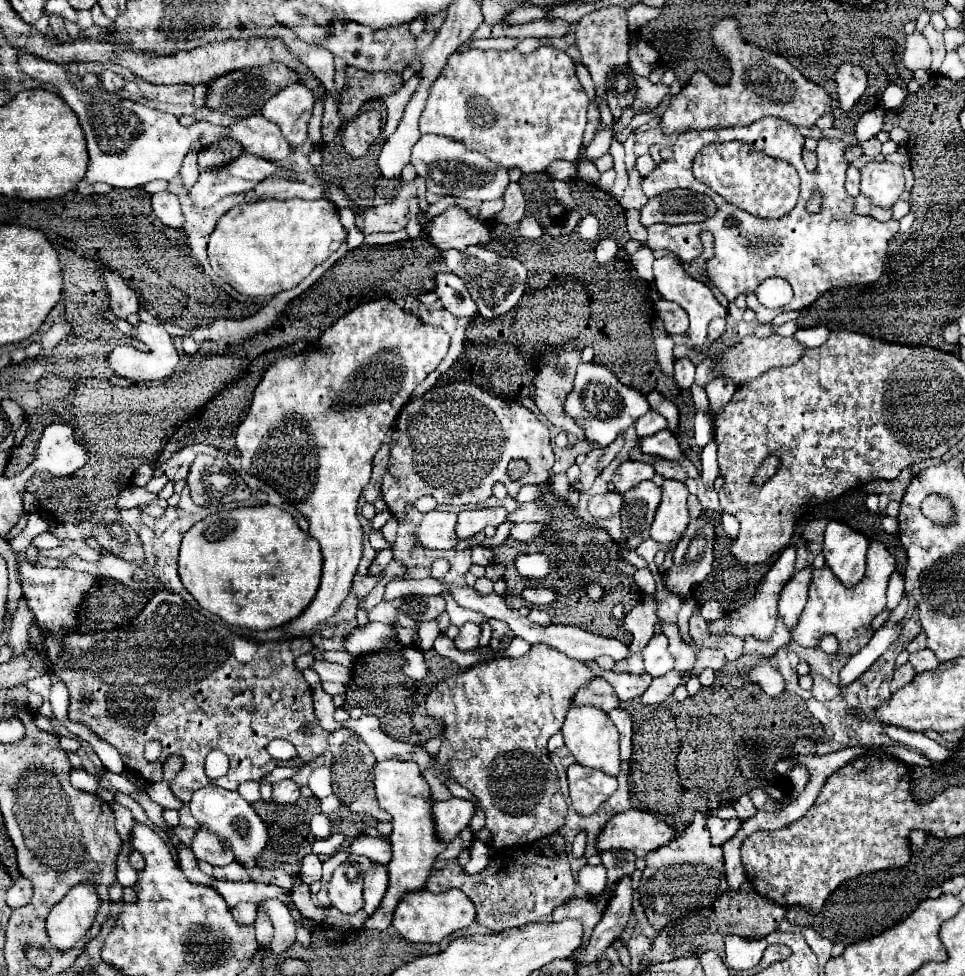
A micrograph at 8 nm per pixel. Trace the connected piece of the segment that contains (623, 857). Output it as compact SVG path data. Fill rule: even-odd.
M612 850L612 852L602 852L600 856L602 856L602 864L608 868L608 886L614 884L620 876L632 874L636 870L634 866L636 856L632 856L632 852Z

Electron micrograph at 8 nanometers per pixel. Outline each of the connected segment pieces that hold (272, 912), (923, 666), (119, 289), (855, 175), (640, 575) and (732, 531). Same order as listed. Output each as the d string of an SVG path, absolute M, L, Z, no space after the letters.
M270 899L270 902L262 902L262 906L266 908L266 914L272 918L274 924L274 938L270 942L270 952L282 954L297 941L294 921L286 905L278 900Z
M920 650L916 654L910 654L910 664L914 666L916 672L928 672L928 670L934 670L938 668L940 660L936 658L936 654L932 650Z
M102 264L102 276L106 282L106 292L108 292L108 300L110 300L110 310L118 316L118 318L128 318L130 314L136 314L142 310L142 304L138 300L136 290L116 272L112 272L108 266Z
M854 166L848 168L848 172L846 172L846 190L850 196L860 194L860 170Z
M636 568L634 580L636 580L636 584L638 584L644 592L656 592L656 580L654 580L654 576L652 576L652 572L650 572L648 568L642 568L642 570Z
M722 514L722 528L724 528L724 532L730 536L730 538L734 538L736 536L736 532L740 530L740 526L736 524L736 518L734 516L730 516L730 514Z

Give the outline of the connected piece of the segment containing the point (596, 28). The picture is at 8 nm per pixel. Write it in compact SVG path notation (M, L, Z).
M606 6L600 8L592 14L586 14L578 26L576 26L576 46L582 54L582 62L584 66L590 70L592 76L596 76L596 90L598 96L604 96L606 92L606 82L604 76L608 78L608 74L618 68L628 64L628 50L630 50L630 34L628 34L628 20L626 20L626 10L620 6Z

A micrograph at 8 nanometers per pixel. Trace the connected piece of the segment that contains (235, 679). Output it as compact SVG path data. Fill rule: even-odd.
M156 590L152 604L142 608L140 616L122 628L100 630L100 632L70 632L64 636L58 662L52 666L54 674L66 684L70 692L68 718L74 722L86 722L102 740L112 744L126 768L138 772L148 784L162 780L162 762L168 756L182 758L182 770L170 780L170 790L174 796L188 804L198 788L216 784L226 790L236 790L246 780L262 780L278 766L298 766L300 762L312 762L328 750L328 736L316 716L312 706L312 690L306 684L302 672L296 670L294 660L312 650L310 638L294 638L286 642L262 642L250 664L242 664L232 654L232 630L214 614L206 610L190 608L178 594L168 590ZM90 692L92 702L82 702L80 694ZM274 738L284 738L292 742L298 750L298 758L282 762L268 754L268 744ZM148 740L160 740L162 756L158 762L144 760L144 744ZM210 750L222 750L230 760L230 770L218 778L210 780L204 774L204 758Z

